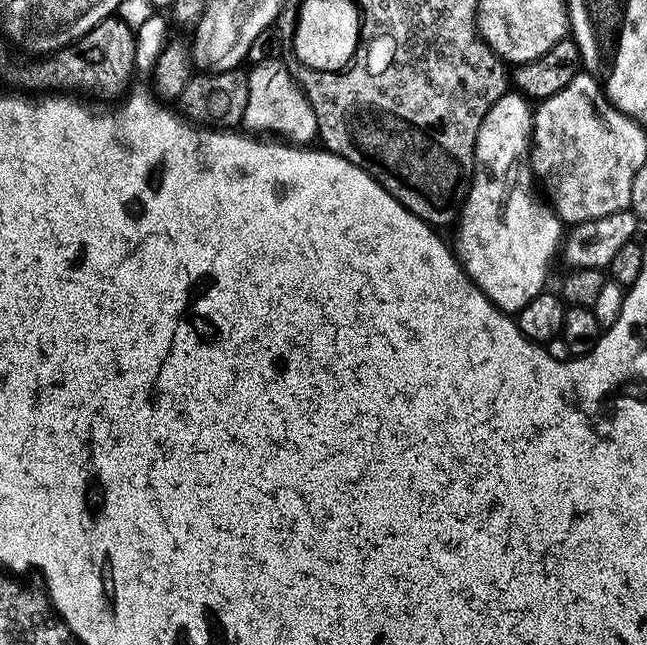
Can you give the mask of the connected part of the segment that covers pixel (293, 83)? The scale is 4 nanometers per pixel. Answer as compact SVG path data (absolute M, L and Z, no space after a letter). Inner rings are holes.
M276 62L262 63L251 69L249 75L250 94L242 123L243 129L254 134L259 128L262 131L259 133L272 136L276 134L278 136L275 137L295 147L313 145L319 137L320 130L313 104L291 73L279 76L280 68L278 65L280 64ZM262 84L264 84L264 88L262 88Z

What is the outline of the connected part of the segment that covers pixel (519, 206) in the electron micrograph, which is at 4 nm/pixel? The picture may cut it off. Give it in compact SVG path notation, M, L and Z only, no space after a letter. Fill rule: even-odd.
M520 94L503 96L478 134L476 167L480 171L472 177L468 199L458 216L460 233L454 251L468 277L505 314L520 313L547 289L552 263L558 260L566 240L564 221L536 197L538 184L530 159L533 147L533 105ZM484 168L492 168L492 176Z

